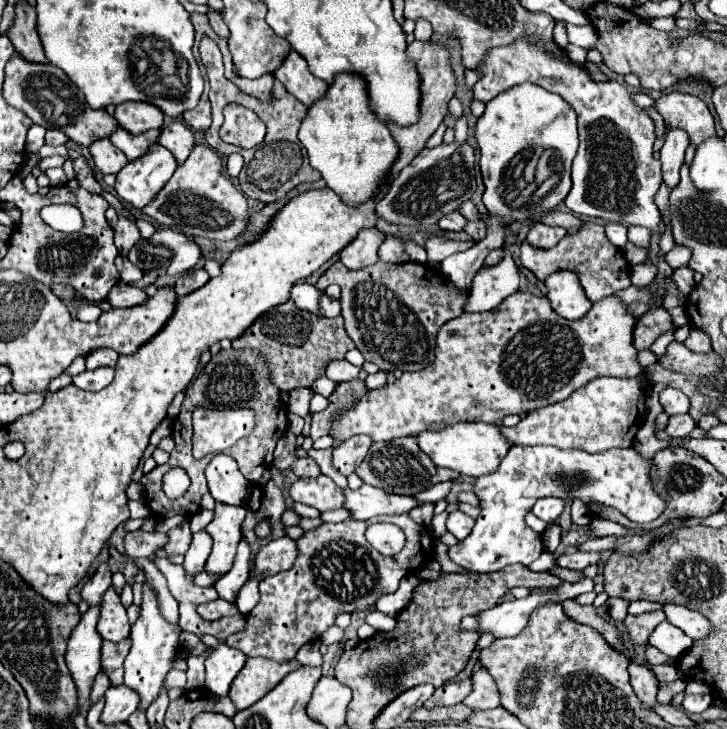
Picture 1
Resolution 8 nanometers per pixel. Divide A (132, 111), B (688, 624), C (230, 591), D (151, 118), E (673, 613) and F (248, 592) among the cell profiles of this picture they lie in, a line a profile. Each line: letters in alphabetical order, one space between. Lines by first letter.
A D
B E
C
F

